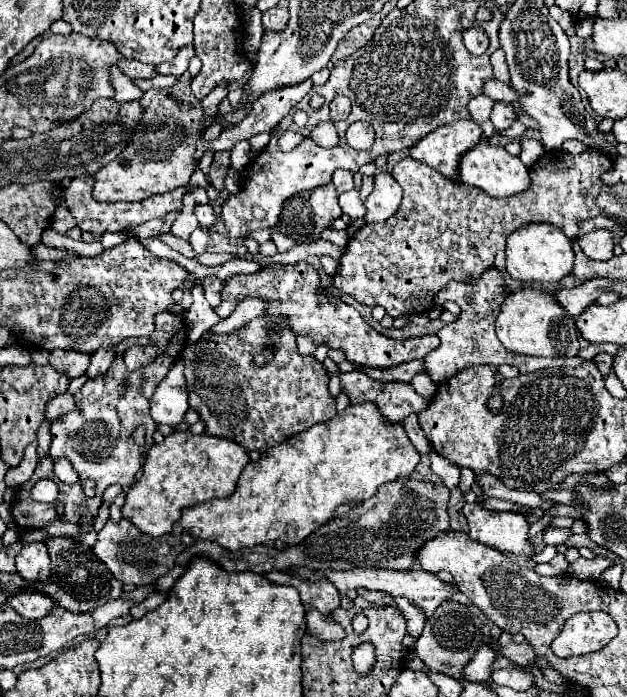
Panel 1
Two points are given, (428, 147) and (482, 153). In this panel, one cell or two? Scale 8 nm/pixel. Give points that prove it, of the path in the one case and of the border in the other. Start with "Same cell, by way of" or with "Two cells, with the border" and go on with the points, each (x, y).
Two cells, with the border (458, 179), (458, 167), (460, 166), (461, 158), (470, 149), (474, 149), (483, 136)

